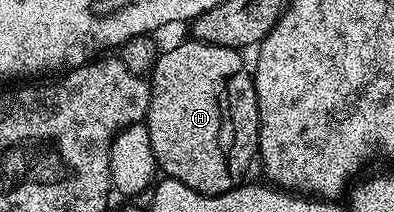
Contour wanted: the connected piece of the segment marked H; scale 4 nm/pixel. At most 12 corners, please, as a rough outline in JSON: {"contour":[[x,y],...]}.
{"contour":[[188,40],[149,71],[156,167],[198,194],[259,149],[238,50]]}

